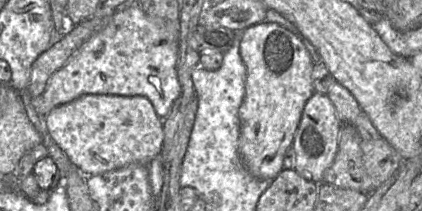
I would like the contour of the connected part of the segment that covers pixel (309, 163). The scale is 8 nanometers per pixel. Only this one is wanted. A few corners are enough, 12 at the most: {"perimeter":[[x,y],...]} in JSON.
{"perimeter":[[327,94],[304,106],[293,169],[317,184],[337,153],[341,126]]}

